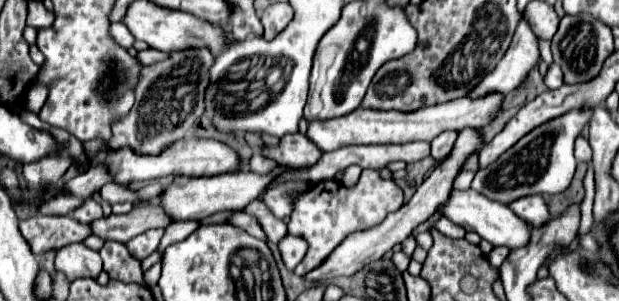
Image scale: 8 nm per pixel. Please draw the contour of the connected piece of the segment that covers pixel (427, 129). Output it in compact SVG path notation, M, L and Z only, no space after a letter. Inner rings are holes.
M490 94L490 98L478 98L478 102L470 102L470 98L458 98L444 104L434 104L420 108L416 112L396 112L396 110L366 110L356 108L354 112L342 116L342 118L330 118L330 120L312 120L306 130L306 138L316 144L322 152L332 152L342 146L350 144L404 144L414 140L432 140L444 130L456 130L462 128L482 128L486 126L486 114L494 114L498 110L498 102L502 102L504 96Z

